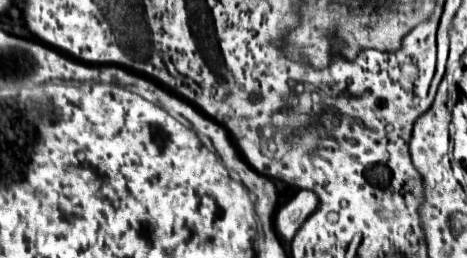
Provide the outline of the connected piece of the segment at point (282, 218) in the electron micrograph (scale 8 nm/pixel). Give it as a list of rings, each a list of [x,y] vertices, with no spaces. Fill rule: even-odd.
[[[300,190],[290,202],[286,202],[274,218],[274,228],[278,236],[286,242],[290,242],[296,234],[296,230],[302,226],[302,222],[316,210],[316,194],[310,190]]]

